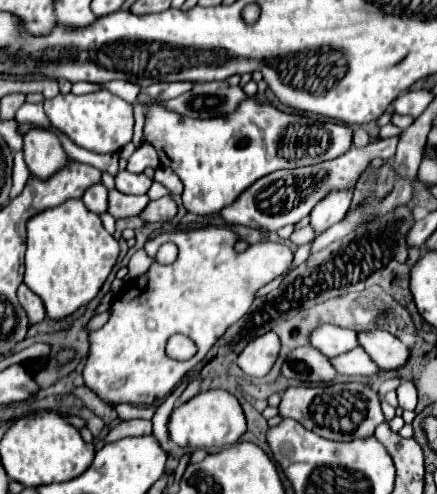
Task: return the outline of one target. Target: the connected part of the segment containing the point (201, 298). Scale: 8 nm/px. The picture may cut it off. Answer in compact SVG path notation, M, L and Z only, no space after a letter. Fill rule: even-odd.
M204 227L204 229L194 229L194 231L160 233L152 239L148 239L144 249L148 251L150 257L154 257L158 247L166 241L174 241L178 245L178 249L180 249L178 259L172 265L152 263L150 269L142 277L130 281L114 297L114 301L110 305L108 323L88 335L90 355L88 355L82 375L84 375L86 387L92 389L106 403L154 405L154 403L166 399L170 395L170 391L174 391L176 385L184 379L184 375L206 357L210 347L224 335L224 331L248 311L248 307L256 299L258 289L264 287L266 283L270 283L276 275L282 275L292 263L292 251L288 247L284 247L282 243L274 243L274 241L256 243L248 251L238 253L236 243L240 241L240 237L232 229L226 229L226 227ZM174 333L182 333L198 345L198 353L192 359L174 361L166 355L166 351L164 351L166 341Z

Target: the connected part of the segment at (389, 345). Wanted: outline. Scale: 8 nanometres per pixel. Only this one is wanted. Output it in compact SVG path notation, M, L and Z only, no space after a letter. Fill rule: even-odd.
M362 331L358 333L358 341L360 347L366 349L366 353L386 371L400 369L410 359L410 349L388 331Z

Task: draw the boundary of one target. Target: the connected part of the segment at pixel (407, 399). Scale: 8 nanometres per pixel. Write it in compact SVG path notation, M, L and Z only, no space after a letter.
M402 381L400 387L396 389L398 393L398 403L402 409L408 409L408 411L414 411L416 409L416 401L418 401L418 395L416 395L416 387L414 383L410 381Z

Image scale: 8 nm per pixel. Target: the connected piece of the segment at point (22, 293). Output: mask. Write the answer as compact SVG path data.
M24 285L18 287L18 299L20 299L22 307L26 309L26 313L28 313L28 317L30 317L30 325L32 325L32 323L40 323L40 321L46 317L42 299L40 299L34 291L28 291L28 287L24 287Z

